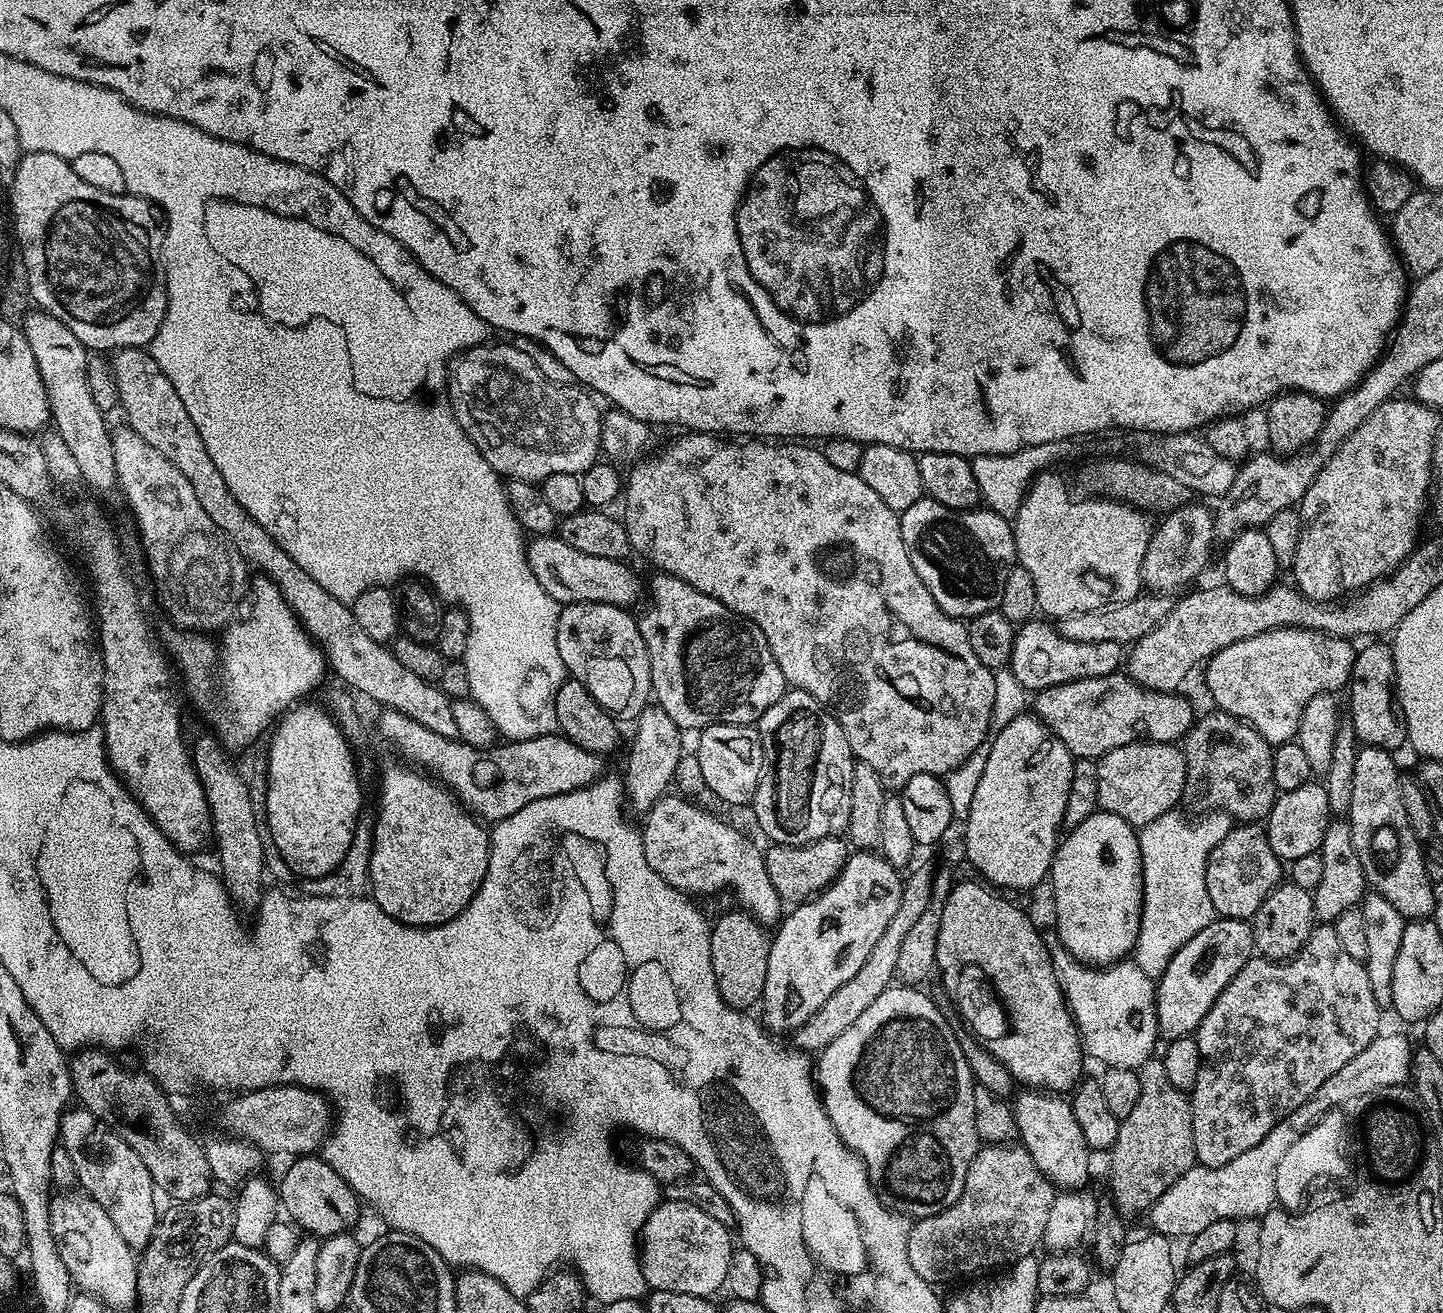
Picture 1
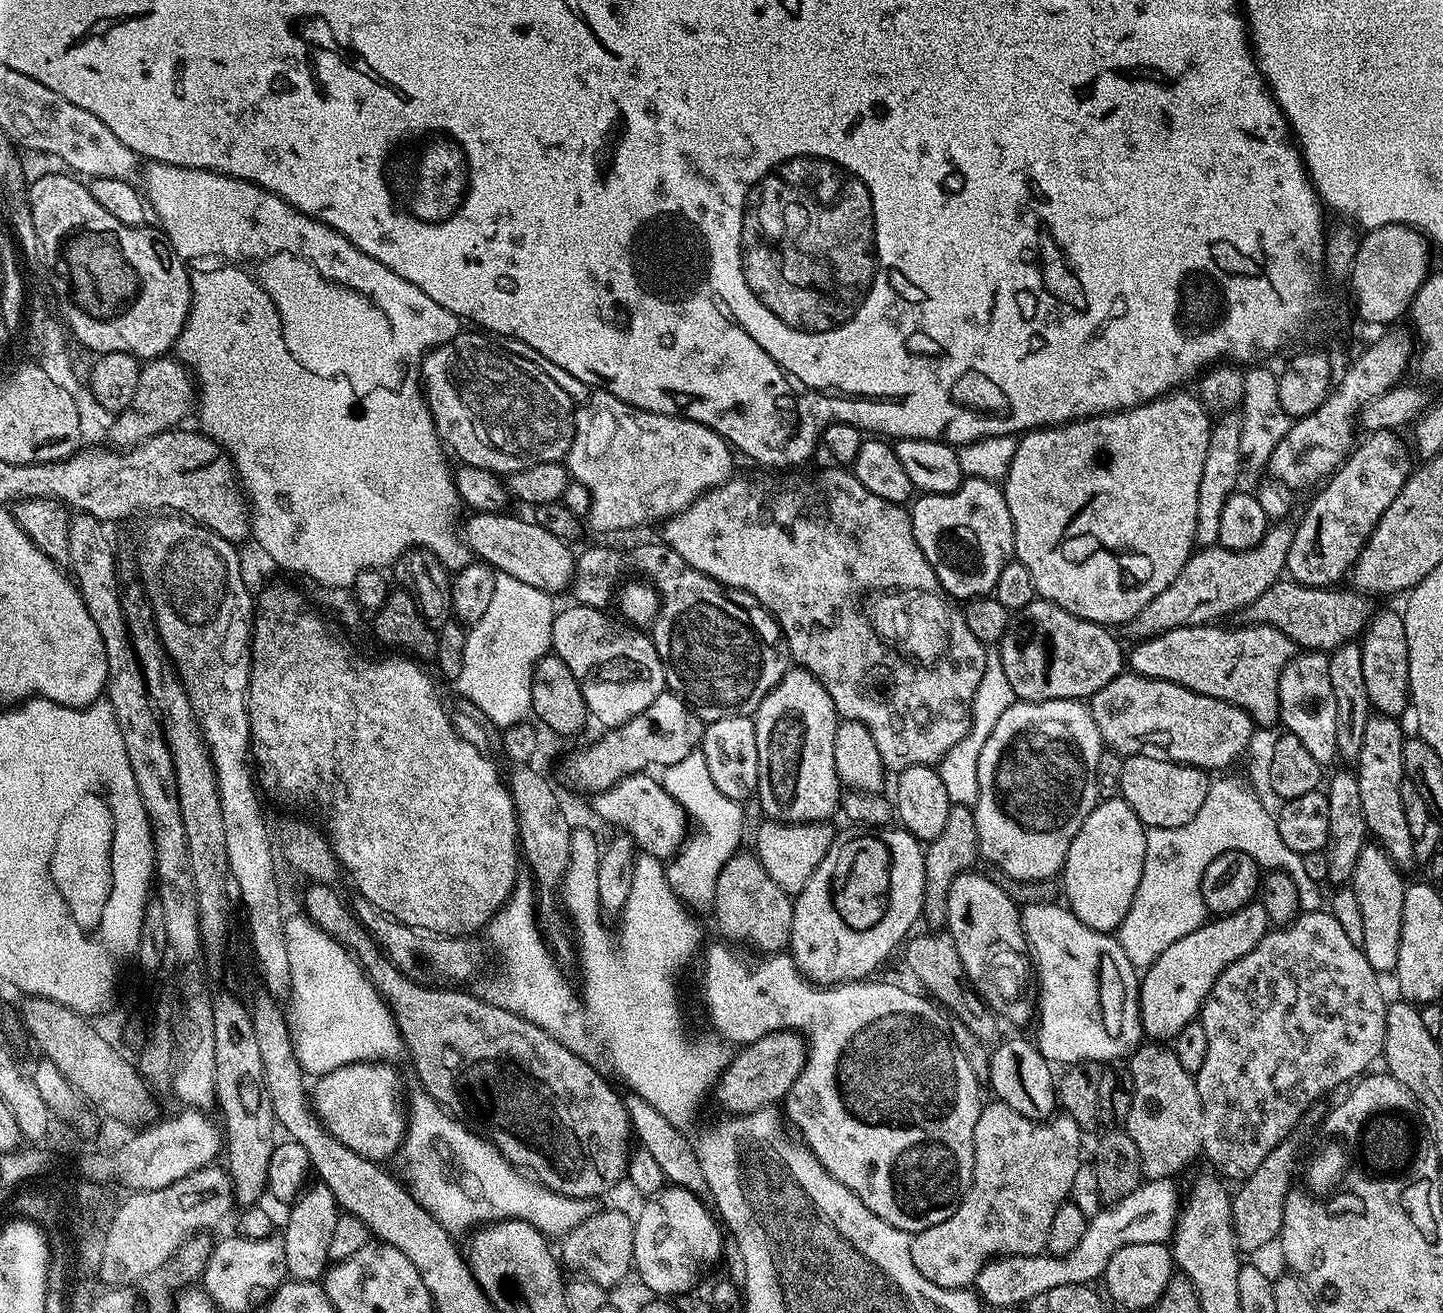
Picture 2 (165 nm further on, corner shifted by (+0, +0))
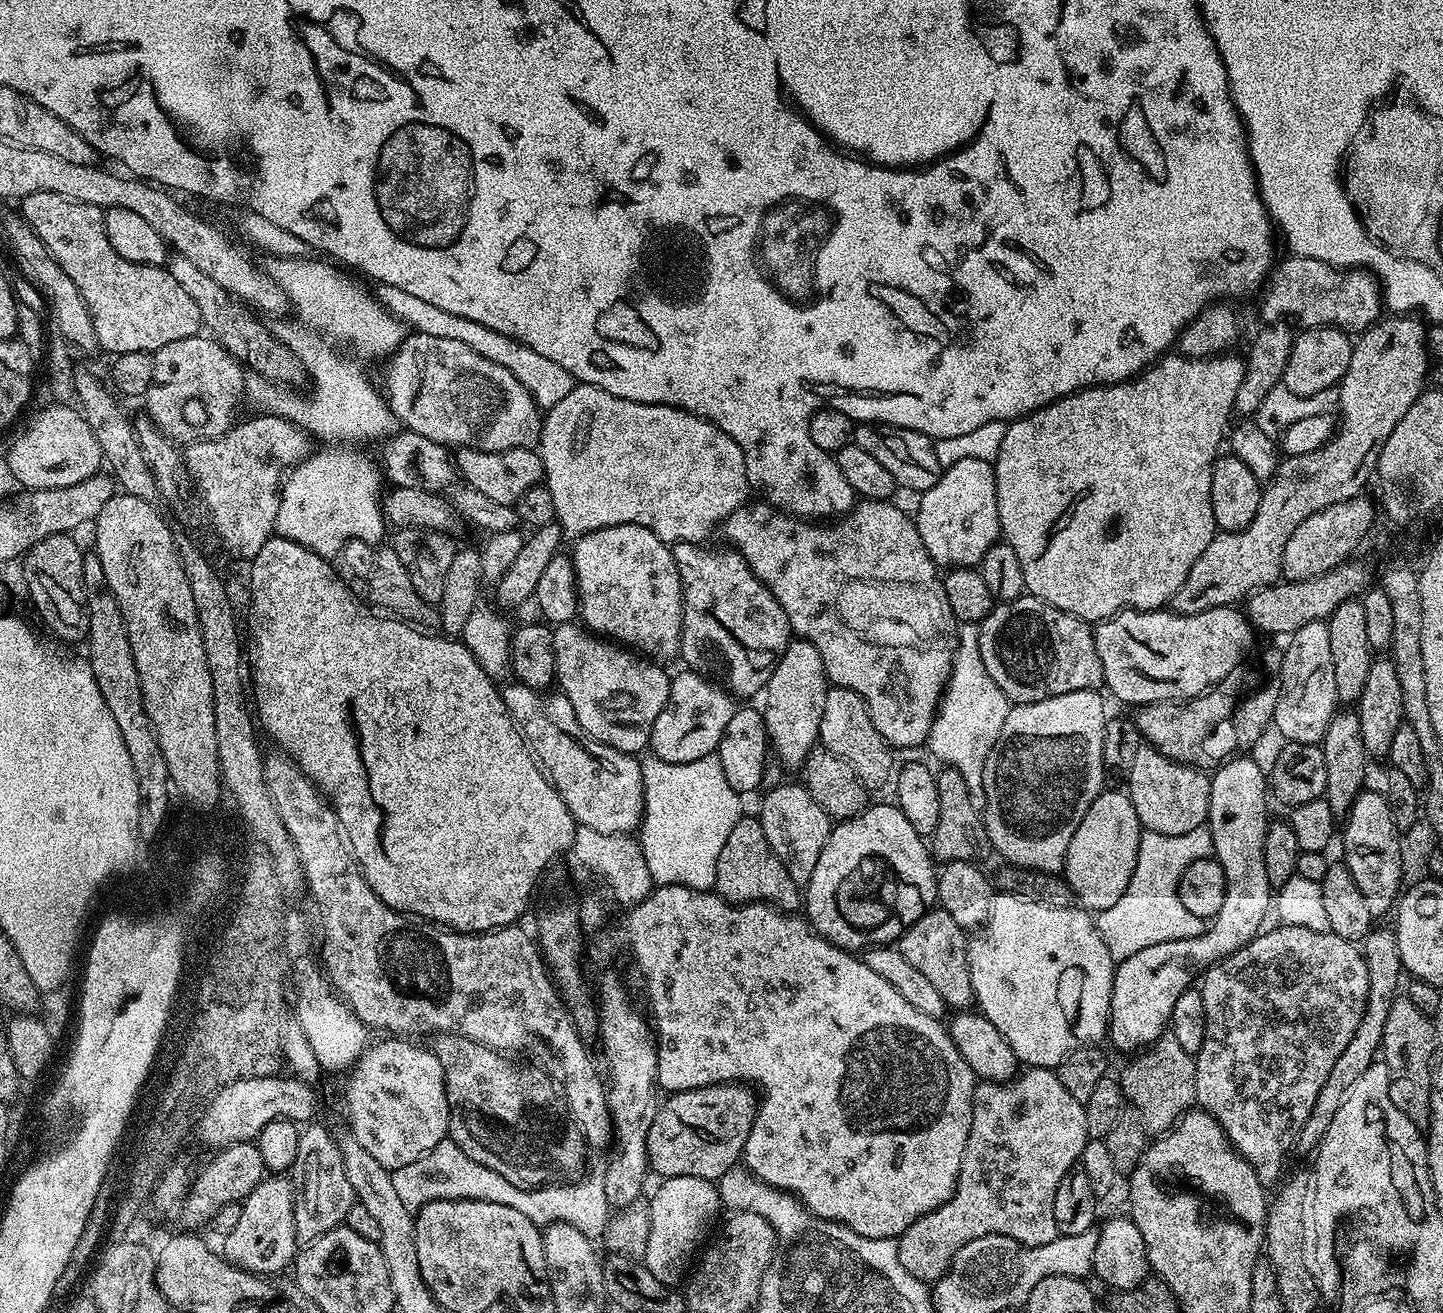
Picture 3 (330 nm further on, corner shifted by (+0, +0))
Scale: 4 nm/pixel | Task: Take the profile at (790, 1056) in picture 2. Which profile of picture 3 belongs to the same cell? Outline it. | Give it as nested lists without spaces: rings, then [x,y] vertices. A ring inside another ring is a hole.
[[[712,1084],[710,1087],[700,1087],[694,1090],[680,1091],[671,1093],[664,1101],[657,1107],[654,1123],[650,1126],[650,1131],[647,1134],[647,1156],[651,1171],[659,1177],[668,1179],[670,1177],[696,1177],[703,1180],[711,1180],[713,1182],[719,1181],[732,1167],[735,1167],[743,1157],[743,1152],[746,1140],[749,1137],[750,1130],[753,1128],[754,1118],[756,1117],[756,1110],[758,1107],[758,1098],[754,1096],[755,1091],[748,1086],[732,1085],[732,1084]]]

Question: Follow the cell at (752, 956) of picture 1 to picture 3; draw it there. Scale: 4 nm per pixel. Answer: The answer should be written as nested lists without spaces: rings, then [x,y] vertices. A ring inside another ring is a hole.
[[[741,815],[734,830],[730,830],[730,838],[726,838],[722,854],[718,854],[714,891],[732,904],[767,902],[789,914],[799,913],[802,908],[801,885],[796,884],[790,874],[786,874],[786,866],[782,866],[782,862],[778,862],[770,850],[770,842],[766,842],[766,834],[762,834],[762,826],[755,815]]]

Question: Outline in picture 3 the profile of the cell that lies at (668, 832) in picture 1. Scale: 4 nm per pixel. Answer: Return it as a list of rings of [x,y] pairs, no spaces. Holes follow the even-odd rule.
[[[511,682],[512,684],[503,685],[502,695],[504,697],[504,705],[508,708],[513,720],[517,725],[522,726],[525,740],[528,741],[528,747],[532,750],[532,755],[536,757],[541,768],[544,769],[547,777],[551,780],[554,787],[558,790],[558,794],[562,798],[562,802],[566,802],[566,806],[570,810],[570,814],[575,818],[577,825],[588,826],[593,830],[598,830],[601,834],[618,835],[620,833],[632,834],[640,827],[640,820],[644,817],[644,787],[642,786],[642,778],[640,777],[641,761],[635,755],[619,752],[614,750],[614,746],[606,746],[602,742],[598,742],[592,736],[585,734],[580,723],[576,721],[574,714],[574,706],[570,706],[570,698],[566,698],[563,692],[559,690],[541,690],[539,688],[531,688],[519,682]]]

